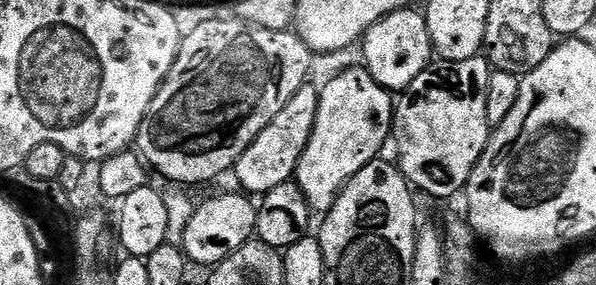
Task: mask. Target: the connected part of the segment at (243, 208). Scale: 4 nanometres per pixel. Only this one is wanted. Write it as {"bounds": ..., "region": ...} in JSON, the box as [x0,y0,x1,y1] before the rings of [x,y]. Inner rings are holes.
{"bounds":[182,192,256,267],"region":[[[243,192],[220,193],[209,201],[204,201],[195,206],[193,218],[186,225],[182,248],[188,255],[188,260],[193,266],[208,265],[215,267],[222,264],[234,251],[253,240],[256,231],[256,211],[251,196]],[[253,201],[253,205],[252,205]]]}

